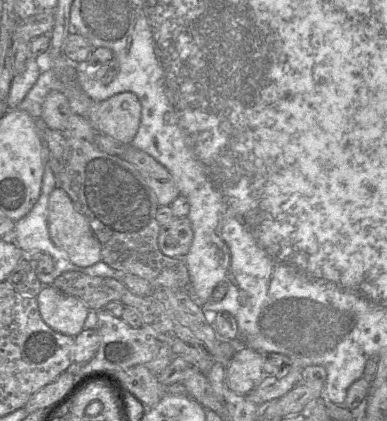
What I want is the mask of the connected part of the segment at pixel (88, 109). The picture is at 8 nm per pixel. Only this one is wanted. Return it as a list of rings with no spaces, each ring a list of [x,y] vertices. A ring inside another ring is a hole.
[[[64,55],[52,56],[51,69],[55,70],[63,82],[61,92],[67,97],[72,113],[86,118],[98,133],[110,136],[124,144],[130,144],[139,128],[141,118],[141,103],[132,92],[121,92],[103,101],[92,100],[79,87],[76,81],[76,64]]]

